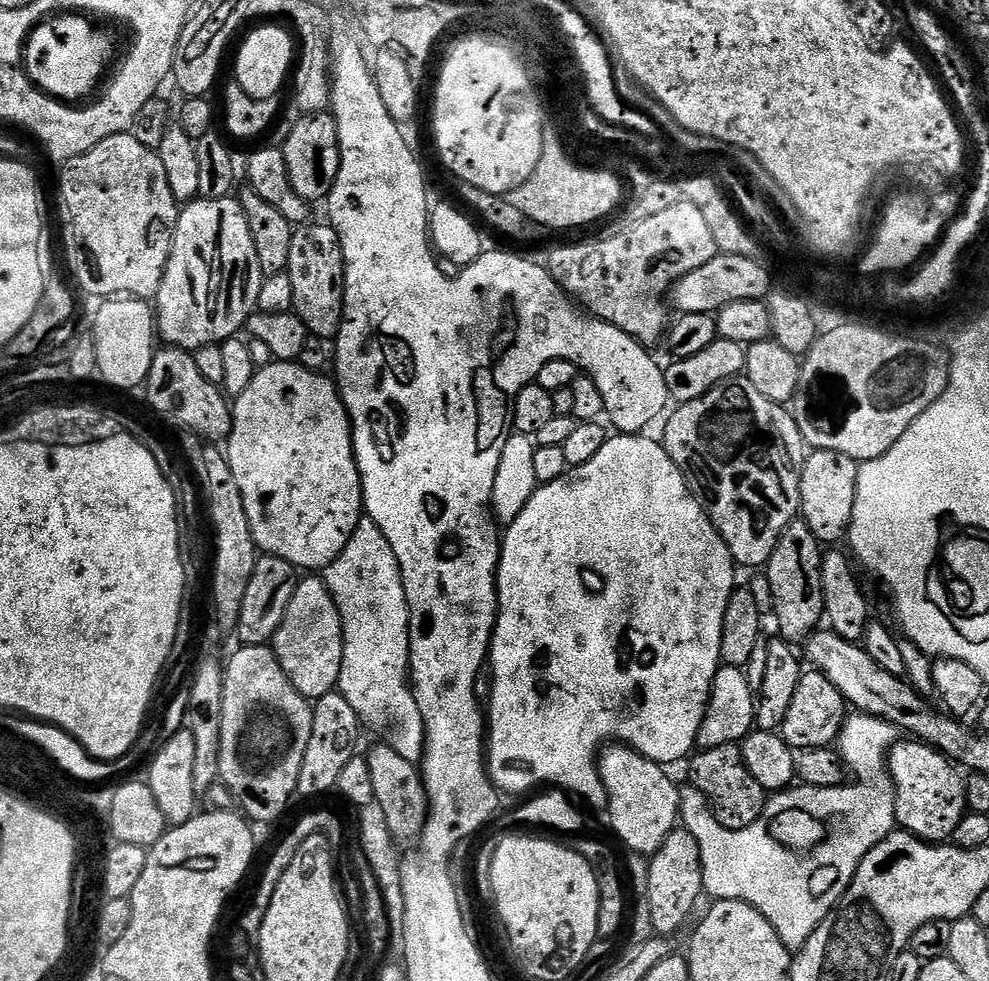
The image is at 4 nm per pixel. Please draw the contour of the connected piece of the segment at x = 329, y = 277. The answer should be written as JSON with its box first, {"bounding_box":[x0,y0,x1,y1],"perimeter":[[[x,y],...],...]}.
{"bounding_box":[286,222,344,341],"perimeter":[[[305,222],[299,225],[292,233],[290,258],[286,269],[290,278],[290,287],[294,290],[292,311],[296,313],[296,317],[306,326],[308,333],[318,338],[335,341],[344,317],[344,255],[342,254],[342,242],[331,223],[312,223]]]}

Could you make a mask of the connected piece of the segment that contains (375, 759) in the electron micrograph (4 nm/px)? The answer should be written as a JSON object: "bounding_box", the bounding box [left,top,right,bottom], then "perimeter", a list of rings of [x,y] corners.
{"bounding_box":[367,743,428,841],"perimeter":[[[377,743],[371,751],[367,751],[370,778],[373,779],[375,798],[383,807],[387,817],[388,828],[395,841],[417,839],[423,832],[428,818],[428,795],[424,792],[421,771],[393,745]]]}

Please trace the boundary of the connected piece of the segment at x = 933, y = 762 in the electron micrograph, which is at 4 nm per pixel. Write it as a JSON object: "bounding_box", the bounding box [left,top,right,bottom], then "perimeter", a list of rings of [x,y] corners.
{"bounding_box":[888,738,968,844],"perimeter":[[[900,738],[888,752],[888,773],[892,775],[892,785],[896,791],[896,823],[903,831],[927,840],[930,844],[943,844],[951,841],[958,822],[968,812],[965,777],[956,773],[957,765],[943,752],[936,751],[931,744],[925,744],[915,738]]]}

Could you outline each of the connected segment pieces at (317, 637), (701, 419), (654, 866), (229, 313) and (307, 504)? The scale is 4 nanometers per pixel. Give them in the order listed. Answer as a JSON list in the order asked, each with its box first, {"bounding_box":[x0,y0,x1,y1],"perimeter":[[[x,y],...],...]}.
[{"bounding_box":[270,574,344,702],"perimeter":[[[316,574],[308,576],[297,583],[294,598],[286,606],[282,626],[278,626],[270,647],[275,652],[286,678],[294,684],[294,690],[313,702],[333,691],[340,683],[342,670],[342,650],[344,649],[344,631],[342,618],[330,590],[323,579]]]},{"bounding_box":[662,374,800,569],"perimeter":[[[741,374],[675,410],[676,413],[673,411],[667,417],[668,425],[662,435],[666,454],[670,454],[674,466],[678,466],[684,475],[688,489],[712,519],[737,565],[741,569],[763,569],[774,554],[774,546],[778,546],[778,538],[786,526],[800,516],[800,473],[797,461],[796,464],[792,461],[796,448],[788,444],[787,438],[776,429],[776,420],[786,416],[785,409],[758,394],[747,376]]]},{"bounding_box":[648,826,704,937],"perimeter":[[[683,826],[677,827],[676,831],[666,838],[666,842],[662,842],[660,849],[650,857],[648,866],[652,931],[658,936],[675,937],[675,932],[691,918],[692,911],[704,892],[702,858],[698,842],[694,842],[694,834],[690,834]]]},{"bounding_box":[154,196,265,350],"perimeter":[[[223,196],[213,200],[197,198],[181,207],[180,220],[172,239],[168,265],[162,286],[154,298],[154,319],[159,339],[165,345],[185,350],[195,350],[207,344],[223,344],[233,339],[245,327],[249,316],[257,311],[258,290],[262,290],[265,275],[254,250],[250,222],[242,210],[239,199]]]},{"bounding_box":[226,362,364,570],"perimeter":[[[274,362],[259,369],[250,386],[246,386],[246,390],[242,390],[242,394],[235,397],[231,405],[232,433],[226,441],[226,455],[230,470],[234,470],[234,482],[238,482],[238,490],[242,490],[242,502],[246,506],[246,518],[250,522],[254,542],[261,553],[282,558],[298,570],[323,570],[333,564],[342,554],[342,550],[346,550],[346,542],[350,542],[358,522],[362,519],[364,506],[364,491],[360,488],[360,472],[356,468],[356,455],[352,449],[352,422],[348,419],[339,388],[326,377],[327,375],[303,368],[299,362]]]}]

